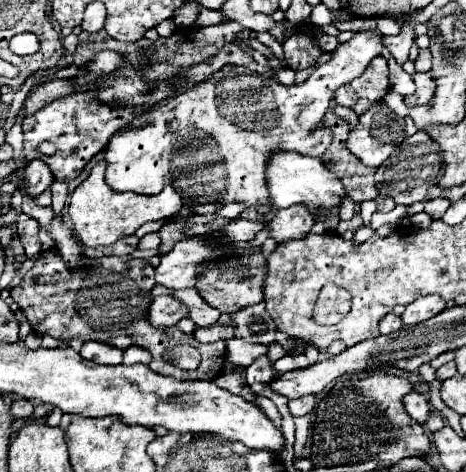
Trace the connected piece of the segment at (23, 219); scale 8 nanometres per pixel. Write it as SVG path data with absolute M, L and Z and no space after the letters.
M18 214L16 218L16 232L18 232L18 238L24 246L24 252L28 258L40 254L40 242L38 242L38 222L28 216L28 214Z

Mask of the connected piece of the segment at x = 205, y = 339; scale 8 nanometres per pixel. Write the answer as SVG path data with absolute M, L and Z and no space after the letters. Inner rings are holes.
M219 323L213 324L209 327L196 327L194 330L194 336L200 343L216 342L218 340L228 340L234 336L234 326L228 324L228 326L220 325Z

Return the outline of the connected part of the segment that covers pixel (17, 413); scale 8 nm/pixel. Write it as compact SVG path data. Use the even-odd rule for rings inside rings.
M16 400L12 404L12 410L10 410L12 418L30 418L32 412L34 412L34 406L28 400Z

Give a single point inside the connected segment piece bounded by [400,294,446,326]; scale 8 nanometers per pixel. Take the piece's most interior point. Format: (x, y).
(425, 307)

